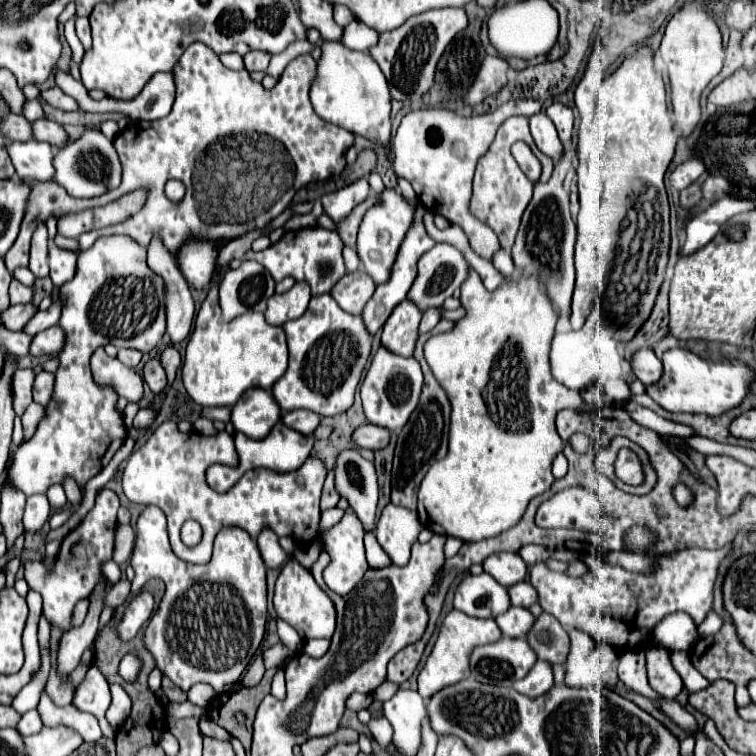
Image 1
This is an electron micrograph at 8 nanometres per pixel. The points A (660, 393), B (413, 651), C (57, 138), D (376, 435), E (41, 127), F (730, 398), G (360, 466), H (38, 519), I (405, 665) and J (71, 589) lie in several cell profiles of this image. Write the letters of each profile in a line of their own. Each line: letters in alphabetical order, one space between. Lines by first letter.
A F
B I
C E
D
G
H
J

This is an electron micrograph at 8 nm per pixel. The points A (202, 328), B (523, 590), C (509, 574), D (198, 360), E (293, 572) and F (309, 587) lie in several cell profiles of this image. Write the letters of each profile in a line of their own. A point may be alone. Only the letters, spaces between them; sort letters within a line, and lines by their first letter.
A D
B
C
E F

